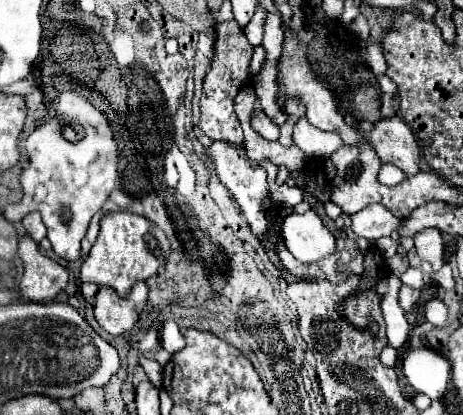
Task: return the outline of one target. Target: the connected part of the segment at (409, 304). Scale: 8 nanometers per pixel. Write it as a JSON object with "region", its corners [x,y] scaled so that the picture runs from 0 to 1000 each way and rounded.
{"region":[[[877,687],[864,692],[864,735],[873,749],[886,749],[894,740],[894,730],[903,725],[903,716],[907,716],[907,706],[898,696],[877,692]]]}

